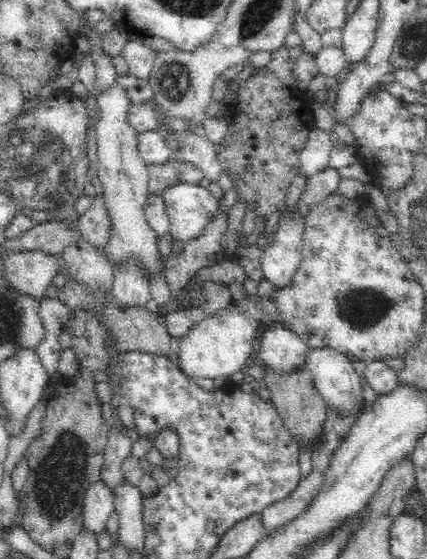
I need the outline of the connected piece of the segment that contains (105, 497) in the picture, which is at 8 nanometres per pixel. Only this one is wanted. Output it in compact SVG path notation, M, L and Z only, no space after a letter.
M101 478L88 485L83 498L83 526L98 534L114 511L113 497L111 486Z

